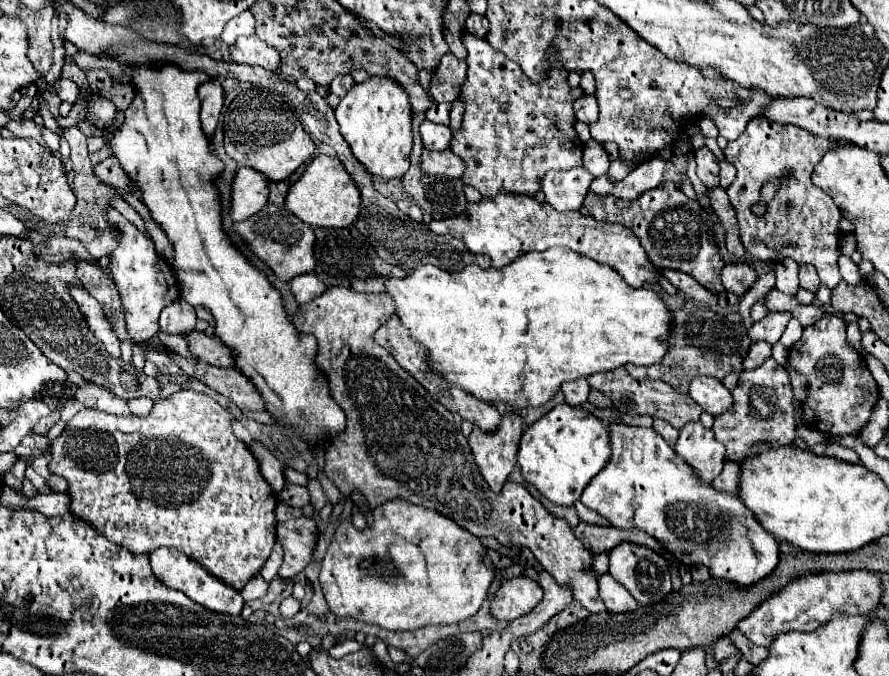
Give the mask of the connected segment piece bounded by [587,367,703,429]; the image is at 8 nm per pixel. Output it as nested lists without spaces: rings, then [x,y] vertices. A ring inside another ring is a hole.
[[[617,367],[613,371],[605,371],[605,373],[589,375],[587,381],[593,389],[605,393],[619,411],[625,411],[629,415],[659,417],[659,419],[669,421],[675,429],[681,429],[689,421],[697,421],[701,411],[703,411],[689,395],[677,395],[677,391],[673,391],[667,383],[661,383],[661,381],[649,381],[649,379],[647,381],[635,381],[623,367]]]

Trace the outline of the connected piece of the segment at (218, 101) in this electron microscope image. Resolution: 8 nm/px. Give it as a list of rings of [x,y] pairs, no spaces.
[[[209,81],[209,87],[199,87],[201,99],[201,127],[207,139],[213,139],[219,113],[223,109],[223,87],[219,81]]]

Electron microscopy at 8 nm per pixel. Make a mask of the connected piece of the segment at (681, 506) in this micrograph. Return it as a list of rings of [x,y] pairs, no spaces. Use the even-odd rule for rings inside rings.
[[[625,423],[609,425],[611,457],[599,475],[585,487],[581,503],[601,517],[605,517],[613,527],[619,529],[643,529],[657,541],[661,541],[683,565],[705,565],[713,577],[729,579],[737,585],[753,585],[763,575],[769,575],[779,563],[777,541],[753,519],[753,513],[741,505],[737,495],[719,493],[711,485],[701,483],[689,465],[675,455],[675,451],[665,443],[665,439],[651,427],[631,427]]]

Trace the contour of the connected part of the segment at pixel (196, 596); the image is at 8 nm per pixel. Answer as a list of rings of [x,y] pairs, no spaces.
[[[157,549],[149,557],[151,557],[151,567],[153,567],[155,577],[167,577],[165,583],[169,583],[171,589],[183,591],[189,599],[193,599],[195,603],[199,603],[207,609],[223,609],[223,613],[229,613],[229,615],[241,613],[241,609],[245,605],[241,593],[237,589],[229,587],[227,583],[223,583],[221,579],[215,579],[215,575],[205,571],[205,567],[201,567],[199,563],[195,563],[193,559],[189,559],[181,551],[177,551],[177,549]]]

